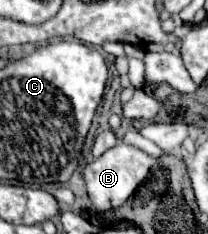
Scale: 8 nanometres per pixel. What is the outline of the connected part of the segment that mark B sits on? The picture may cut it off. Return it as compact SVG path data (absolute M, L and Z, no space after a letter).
M118 142L114 148L106 150L100 158L86 164L86 168L84 168L86 190L88 190L88 196L90 196L92 204L96 206L96 210L106 212L106 210L114 210L114 208L122 206L130 198L130 194L138 188L138 184L142 180L146 180L154 162L156 160L152 156L144 154L142 150Z

